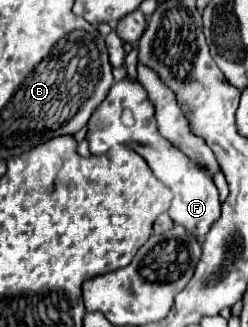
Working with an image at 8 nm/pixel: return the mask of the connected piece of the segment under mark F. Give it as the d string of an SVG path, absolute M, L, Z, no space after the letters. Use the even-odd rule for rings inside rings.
M126 76L122 82L114 82L114 86L110 88L110 94L106 94L106 102L102 102L98 110L94 110L86 126L88 126L86 140L90 144L90 154L96 154L96 156L106 154L116 144L132 146L136 152L142 154L142 158L146 158L154 176L172 190L174 198L168 210L170 218L182 224L194 236L198 238L206 236L210 226L220 218L218 190L210 174L206 174L202 166L198 166L196 162L190 162L190 158L186 158L186 154L182 154L178 146L170 146L170 142L166 142L166 138L158 134L158 126L154 122L154 104L146 96L146 90L140 86L138 80L130 80ZM124 112L130 112L130 120L124 120Z

